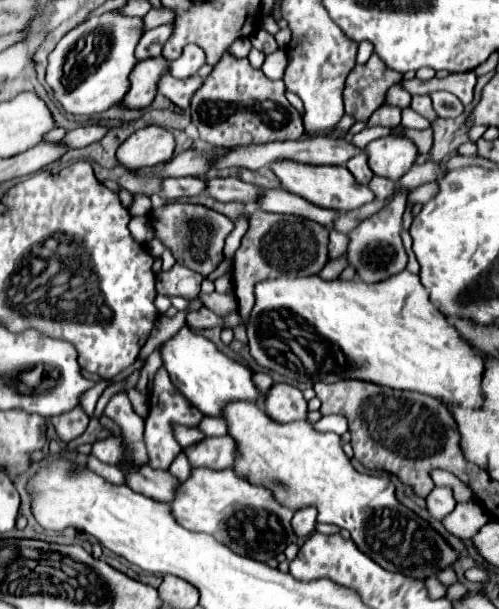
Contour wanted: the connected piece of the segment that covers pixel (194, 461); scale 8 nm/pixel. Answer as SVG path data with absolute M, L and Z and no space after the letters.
M216 436L216 438L204 438L184 448L182 452L186 454L190 466L194 468L206 466L212 470L224 470L224 468L230 468L236 460L234 448L236 444L230 436Z

